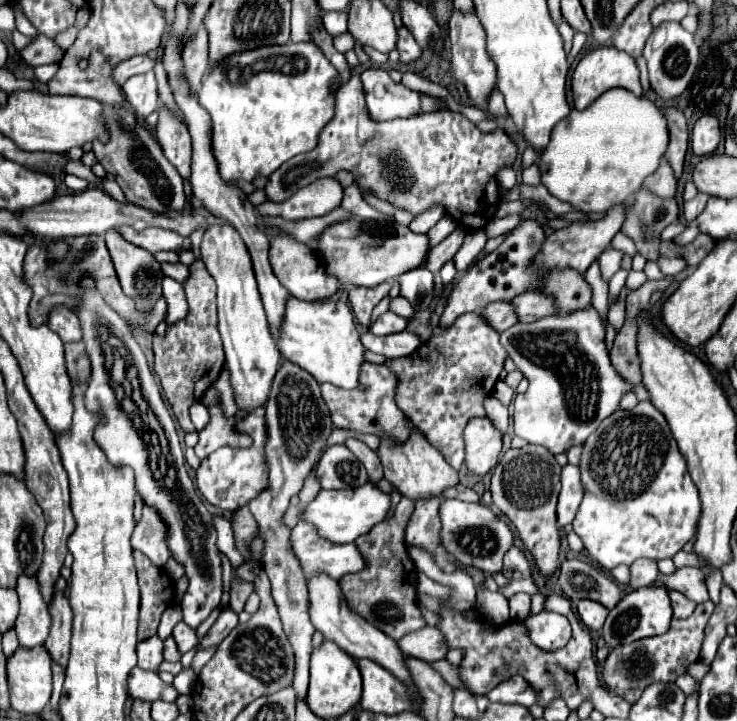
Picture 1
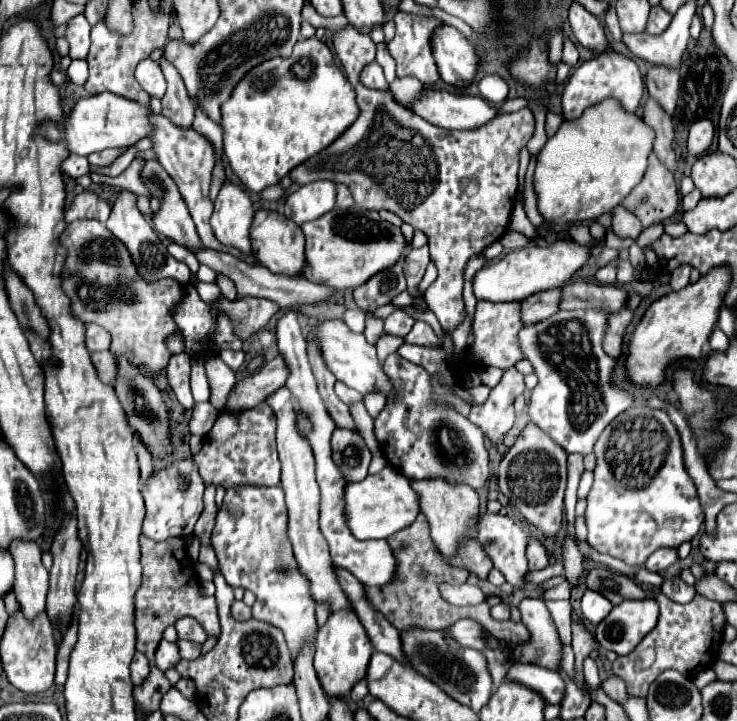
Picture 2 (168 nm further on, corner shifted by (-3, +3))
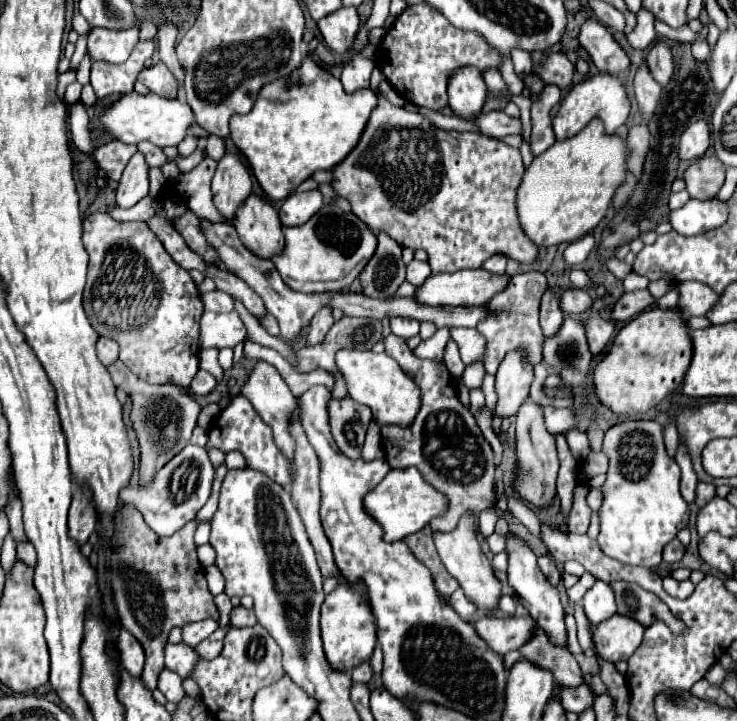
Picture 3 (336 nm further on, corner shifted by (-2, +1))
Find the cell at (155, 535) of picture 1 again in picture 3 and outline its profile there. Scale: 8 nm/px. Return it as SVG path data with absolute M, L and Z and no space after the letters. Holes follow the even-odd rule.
M187 445L181 453L177 453L163 469L155 473L155 477L145 485L131 485L121 491L121 501L133 505L145 519L145 523L157 535L173 535L185 523L193 521L197 511L205 505L211 493L213 483L213 465L207 457L207 451L197 445Z

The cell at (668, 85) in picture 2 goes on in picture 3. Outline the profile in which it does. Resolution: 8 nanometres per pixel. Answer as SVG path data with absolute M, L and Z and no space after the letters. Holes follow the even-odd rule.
M657 43L649 53L647 53L647 67L653 75L653 79L661 85L667 87L673 75L673 59L671 59L671 49L665 43Z

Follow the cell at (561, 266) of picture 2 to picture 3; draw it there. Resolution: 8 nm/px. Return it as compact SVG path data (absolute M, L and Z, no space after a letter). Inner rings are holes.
M463 269L457 273L439 273L439 275L431 275L415 293L419 303L425 305L433 305L433 307L443 307L443 305L463 305L463 307L475 307L475 305L487 305L491 301L493 295L501 293L503 287L507 287L507 283L511 281L511 277L507 273L503 275L495 275L491 271L485 269Z

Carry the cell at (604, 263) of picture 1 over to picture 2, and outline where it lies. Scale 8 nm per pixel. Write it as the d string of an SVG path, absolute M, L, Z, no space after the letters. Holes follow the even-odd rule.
M608 263L606 267L598 269L594 277L596 277L596 281L600 285L612 285L612 283L616 283L616 265L614 263Z

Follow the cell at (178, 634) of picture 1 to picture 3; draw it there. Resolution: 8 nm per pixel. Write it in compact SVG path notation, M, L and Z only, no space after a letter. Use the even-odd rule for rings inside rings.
M205 619L205 621L195 621L195 623L187 623L181 631L183 631L183 641L191 647L195 647L199 641L207 639L215 629L217 629L217 621L213 619Z

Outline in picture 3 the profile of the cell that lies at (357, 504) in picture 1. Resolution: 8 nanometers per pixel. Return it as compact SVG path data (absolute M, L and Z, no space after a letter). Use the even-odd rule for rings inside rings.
M407 467L391 469L383 477L383 481L363 497L363 505L367 515L383 527L383 539L399 541L425 527L433 517L441 515L447 509L447 499L429 483L425 483L419 471L415 471L415 467Z

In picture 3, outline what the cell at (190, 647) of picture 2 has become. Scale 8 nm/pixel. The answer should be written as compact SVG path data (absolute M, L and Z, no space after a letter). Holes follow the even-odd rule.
M227 627L217 629L209 639L201 641L201 643L195 647L195 651L199 653L199 657L201 657L201 659L215 659L215 657L221 653L225 633L227 633Z

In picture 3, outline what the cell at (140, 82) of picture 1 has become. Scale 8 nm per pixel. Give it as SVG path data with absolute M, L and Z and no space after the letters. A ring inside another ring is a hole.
M155 63L151 67L145 67L139 73L139 81L151 89L155 95L161 95L165 99L175 99L179 85L175 83L173 75L167 71L167 67L163 67L163 63Z

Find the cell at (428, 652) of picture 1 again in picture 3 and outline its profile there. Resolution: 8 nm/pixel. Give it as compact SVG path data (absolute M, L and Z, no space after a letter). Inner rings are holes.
M505 617L505 619L477 619L473 623L477 635L497 653L505 655L509 651L517 651L527 639L533 627L533 619L527 617Z

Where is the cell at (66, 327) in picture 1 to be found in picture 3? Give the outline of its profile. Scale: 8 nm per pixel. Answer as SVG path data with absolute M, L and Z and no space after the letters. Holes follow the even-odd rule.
M99 337L99 341L97 341L97 357L99 357L99 361L103 365L109 365L109 363L113 363L117 359L117 355L119 355L119 345L109 337Z

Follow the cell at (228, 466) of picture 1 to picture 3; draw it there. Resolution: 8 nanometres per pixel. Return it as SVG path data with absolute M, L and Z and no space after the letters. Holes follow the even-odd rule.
M235 397L229 403L229 407L223 409L217 415L217 419L211 423L209 441L207 441L205 449L211 451L213 447L221 449L223 453L239 451L239 453L243 453L247 467L267 475L269 479L273 479L275 483L279 483L283 487L287 487L291 483L291 473L287 471L287 459L283 459L283 455L279 455L279 449L275 447L275 443L271 443L271 429L263 423L263 419L259 419L259 415L251 407L251 403L247 403L247 399L243 399L243 397Z

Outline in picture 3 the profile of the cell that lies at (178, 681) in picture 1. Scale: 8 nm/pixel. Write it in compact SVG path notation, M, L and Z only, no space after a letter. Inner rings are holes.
M224 592L214 597L215 604L220 612L218 620L219 627L224 627L230 623L230 612L233 608L231 599Z

